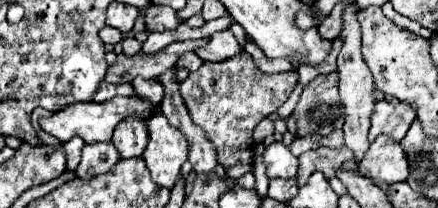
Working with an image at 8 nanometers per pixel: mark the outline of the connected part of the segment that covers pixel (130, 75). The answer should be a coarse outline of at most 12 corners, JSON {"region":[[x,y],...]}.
{"region":[[171,43],[167,49],[133,57],[117,55],[105,81],[131,83],[135,77],[157,79],[185,53],[207,45]]}

